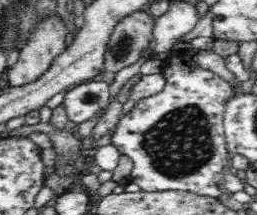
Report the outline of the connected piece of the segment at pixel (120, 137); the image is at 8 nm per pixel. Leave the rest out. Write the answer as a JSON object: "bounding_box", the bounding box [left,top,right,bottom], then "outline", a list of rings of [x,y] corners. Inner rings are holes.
{"bounding_box":[112,47,236,198],"outline":[[[173,47],[162,60],[160,73],[165,80],[164,88],[154,96],[138,100],[136,106],[117,122],[112,144],[132,161],[133,166],[124,180],[136,183],[146,192],[188,191],[218,198],[222,193],[218,184],[224,178],[231,156],[225,140],[224,112],[228,100],[236,96],[236,87],[215,72],[202,68],[188,53],[188,47]]]}

